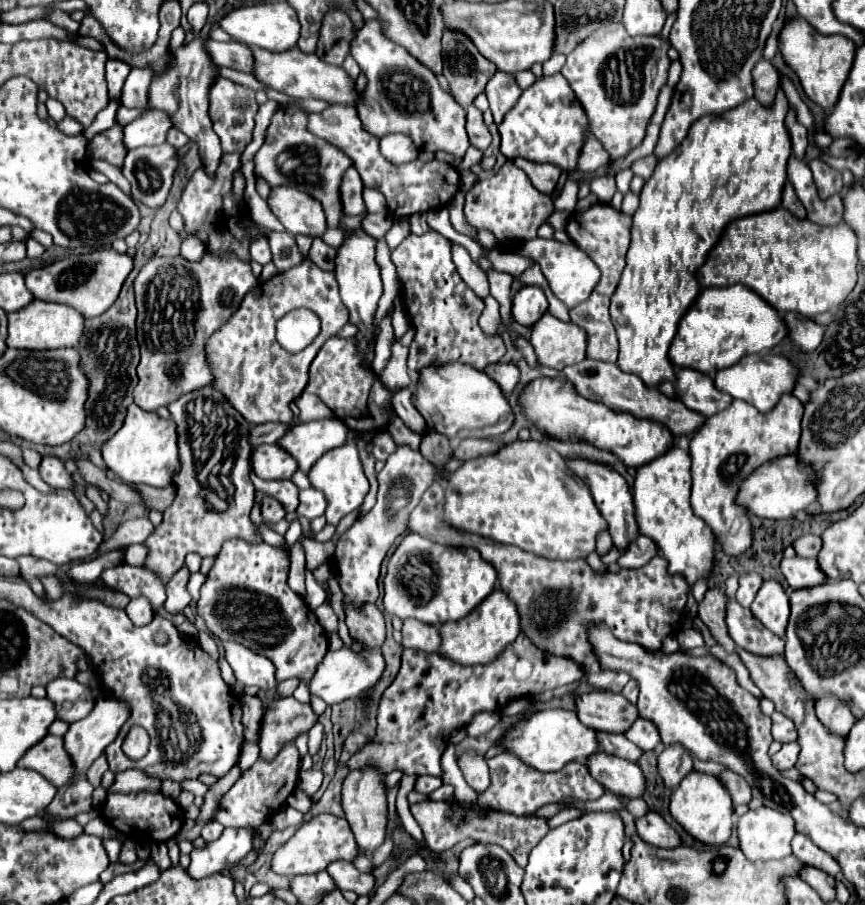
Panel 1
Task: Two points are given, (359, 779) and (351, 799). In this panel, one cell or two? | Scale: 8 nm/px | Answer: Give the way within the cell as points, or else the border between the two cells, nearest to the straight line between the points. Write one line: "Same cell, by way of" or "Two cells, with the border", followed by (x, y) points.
Same cell, by way of (350, 787)

